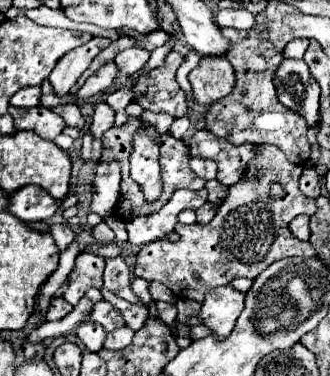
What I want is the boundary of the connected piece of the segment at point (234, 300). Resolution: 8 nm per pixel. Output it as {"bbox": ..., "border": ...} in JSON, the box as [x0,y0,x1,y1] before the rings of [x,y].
{"bbox":[197,287,245,339],"border":[[[217,287],[205,295],[197,317],[201,319],[201,325],[211,329],[211,337],[225,339],[233,331],[235,321],[243,311],[243,301],[245,295],[233,287]]]}

